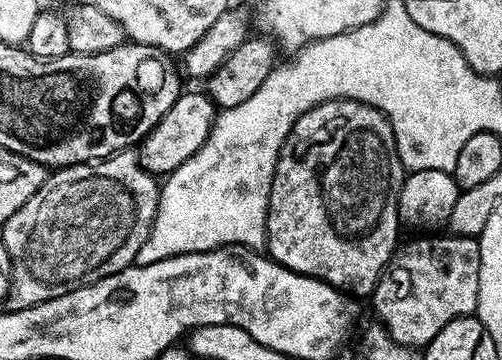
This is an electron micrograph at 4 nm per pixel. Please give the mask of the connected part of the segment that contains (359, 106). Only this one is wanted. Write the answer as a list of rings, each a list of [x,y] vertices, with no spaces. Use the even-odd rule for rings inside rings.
[[[328,100],[322,104],[316,104],[311,110],[307,110],[307,114],[303,114],[297,119],[291,134],[285,139],[285,145],[281,147],[281,153],[277,159],[277,169],[271,182],[271,198],[269,199],[269,213],[265,227],[268,255],[277,263],[282,264],[283,267],[290,268],[293,272],[304,276],[314,276],[317,280],[327,282],[331,287],[338,288],[339,291],[350,297],[368,297],[377,285],[381,271],[385,269],[399,244],[399,239],[397,240],[397,228],[399,229],[397,207],[399,206],[400,190],[406,175],[406,170],[397,153],[397,143],[395,142],[395,134],[391,130],[391,122],[379,109],[358,100]]]

